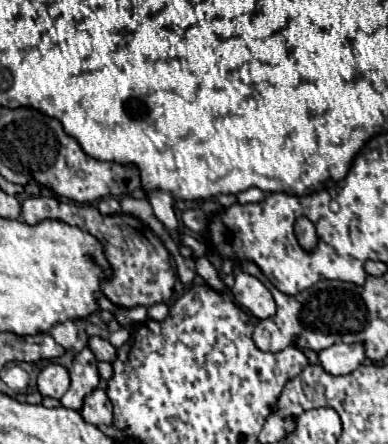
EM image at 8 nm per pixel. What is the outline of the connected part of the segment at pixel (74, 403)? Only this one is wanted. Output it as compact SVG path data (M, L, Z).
M85 347L81 353L75 355L73 367L69 369L69 373L71 373L71 387L69 387L67 395L63 395L61 403L63 403L63 407L79 411L83 397L87 393L91 393L93 389L97 389L97 383L99 383L97 359L89 347Z

